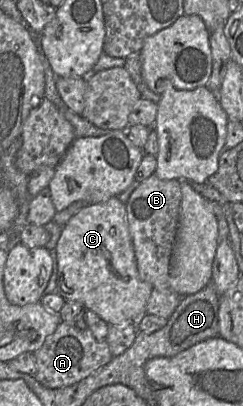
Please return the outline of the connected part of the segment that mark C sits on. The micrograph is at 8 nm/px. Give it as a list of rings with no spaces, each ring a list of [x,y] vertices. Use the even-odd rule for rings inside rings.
[[[118,196],[88,205],[63,227],[55,248],[58,262],[56,293],[66,301],[79,302],[110,326],[136,324],[146,314],[153,287],[140,277],[126,205]]]

